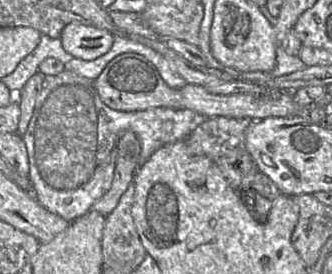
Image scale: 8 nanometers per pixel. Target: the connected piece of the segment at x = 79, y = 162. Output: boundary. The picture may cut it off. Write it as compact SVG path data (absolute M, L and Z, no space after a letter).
M116 34L112 47L104 55L91 61L73 58L64 63L63 71L56 75L46 76L36 99L32 117L23 135L28 153L28 178L33 186L33 196L43 207L69 223L88 213L92 205L110 189L116 163L116 142L123 131L134 132L140 140L139 167L148 161L159 148L186 139L200 122L200 115L189 109L155 107L125 112L114 110L104 104L94 87L94 79L101 74L112 59L123 53L136 53L144 56L157 68L162 79L171 88L178 89L187 84L187 81L171 67L163 55L125 35Z

